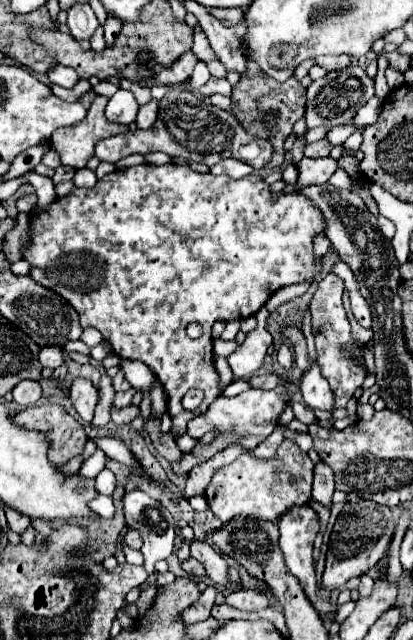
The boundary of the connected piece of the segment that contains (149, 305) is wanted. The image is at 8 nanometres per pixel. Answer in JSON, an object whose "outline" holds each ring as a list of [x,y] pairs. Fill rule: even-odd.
{"outline":[[[177,163],[159,165],[159,167],[157,165],[137,165],[137,167],[129,167],[129,169],[113,171],[113,173],[105,175],[105,179],[99,179],[97,185],[91,189],[73,187],[73,191],[69,195],[57,197],[51,205],[41,209],[39,213],[31,213],[29,215],[29,237],[31,237],[31,241],[29,241],[21,259],[29,261],[29,265],[31,265],[29,275],[33,281],[37,281],[39,285],[43,285],[55,293],[59,293],[65,301],[69,301],[73,305],[73,309],[79,313],[83,329],[95,327],[103,335],[103,339],[107,339],[111,343],[113,353],[119,355],[121,359],[141,361],[147,367],[151,367],[151,371],[157,375],[157,379],[163,383],[163,387],[167,391],[167,399],[169,399],[167,407],[169,407],[171,419],[173,419],[171,433],[181,435],[181,433],[185,433],[189,419],[205,413],[209,403],[219,397],[219,387],[217,387],[219,379],[217,379],[217,371],[213,367],[213,337],[211,337],[213,323],[215,321],[247,319],[253,313],[257,313],[279,287],[301,283],[305,279],[315,279],[321,273],[323,263],[315,263],[315,259],[313,259],[313,235],[317,235],[317,233],[325,235],[321,211],[317,211],[313,207],[313,203],[309,203],[305,199],[305,195],[301,195],[299,191],[281,195],[277,205],[271,205],[269,199],[271,199],[269,185],[259,175],[231,179],[229,175],[211,175],[211,173],[201,175],[201,173],[195,173],[191,167],[177,165]],[[193,321],[203,327],[203,335],[199,339],[191,341],[191,337],[187,337],[185,329]],[[191,387],[197,387],[205,393],[205,399],[201,401],[201,405],[195,411],[187,411],[181,407],[181,397]]]}

